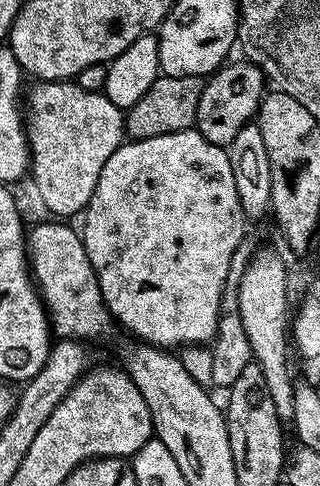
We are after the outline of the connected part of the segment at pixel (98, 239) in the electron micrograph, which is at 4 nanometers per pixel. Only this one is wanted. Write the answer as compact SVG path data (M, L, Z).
M195 128L183 129L170 135L158 135L141 141L129 140L122 143L106 159L106 167L102 167L102 175L98 175L98 183L94 187L94 195L90 199L88 208L82 214L84 229L82 236L86 255L94 267L99 289L102 291L103 301L113 320L122 323L137 340L145 344L155 345L157 348L176 349L187 345L204 345L211 342L219 332L221 308L224 304L224 287L230 273L232 259L243 237L246 218L238 201L238 187L234 182L234 171L230 167L230 159L225 146L215 145L207 141Z

